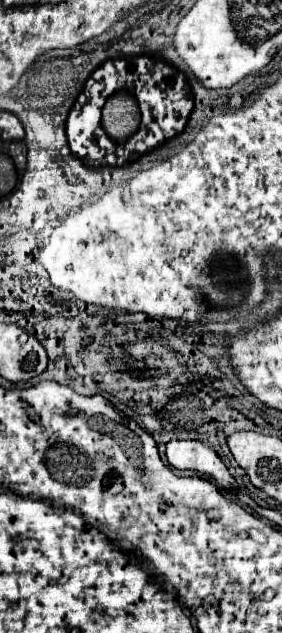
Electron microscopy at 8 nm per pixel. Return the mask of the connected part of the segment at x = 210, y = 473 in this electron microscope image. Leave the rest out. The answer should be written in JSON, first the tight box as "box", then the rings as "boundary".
{"box":[166,438,236,488],"boundary":[[[174,438],[166,444],[166,456],[170,466],[176,470],[192,470],[206,478],[212,478],[216,484],[224,488],[236,486],[236,480],[230,476],[226,464],[220,456],[206,444],[198,440],[180,440]]]}

